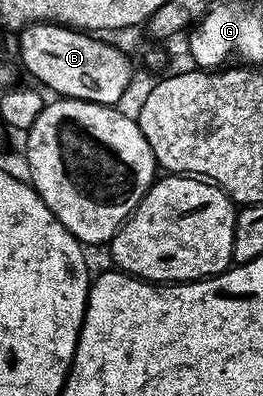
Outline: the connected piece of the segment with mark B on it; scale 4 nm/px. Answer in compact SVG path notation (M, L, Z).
M36 23L26 26L18 37L24 67L40 81L40 86L48 85L60 98L115 107L131 85L130 59L117 46L98 41L95 38L98 36L90 32L54 23Z

